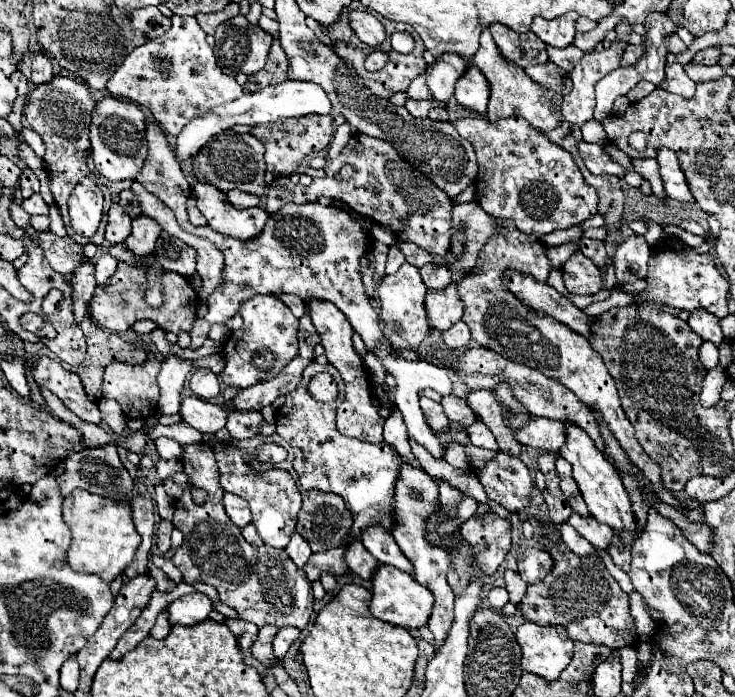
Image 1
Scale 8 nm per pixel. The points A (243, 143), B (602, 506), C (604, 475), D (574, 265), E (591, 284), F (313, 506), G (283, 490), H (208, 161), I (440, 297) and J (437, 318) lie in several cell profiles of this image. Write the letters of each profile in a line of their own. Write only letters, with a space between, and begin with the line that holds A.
A H
B C
D E
F
G
I J

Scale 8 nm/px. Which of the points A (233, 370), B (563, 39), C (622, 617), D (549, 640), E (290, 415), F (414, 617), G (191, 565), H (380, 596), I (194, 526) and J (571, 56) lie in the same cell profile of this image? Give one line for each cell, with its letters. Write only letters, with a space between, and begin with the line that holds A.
A
B
C
D
E
F H
G I
J

